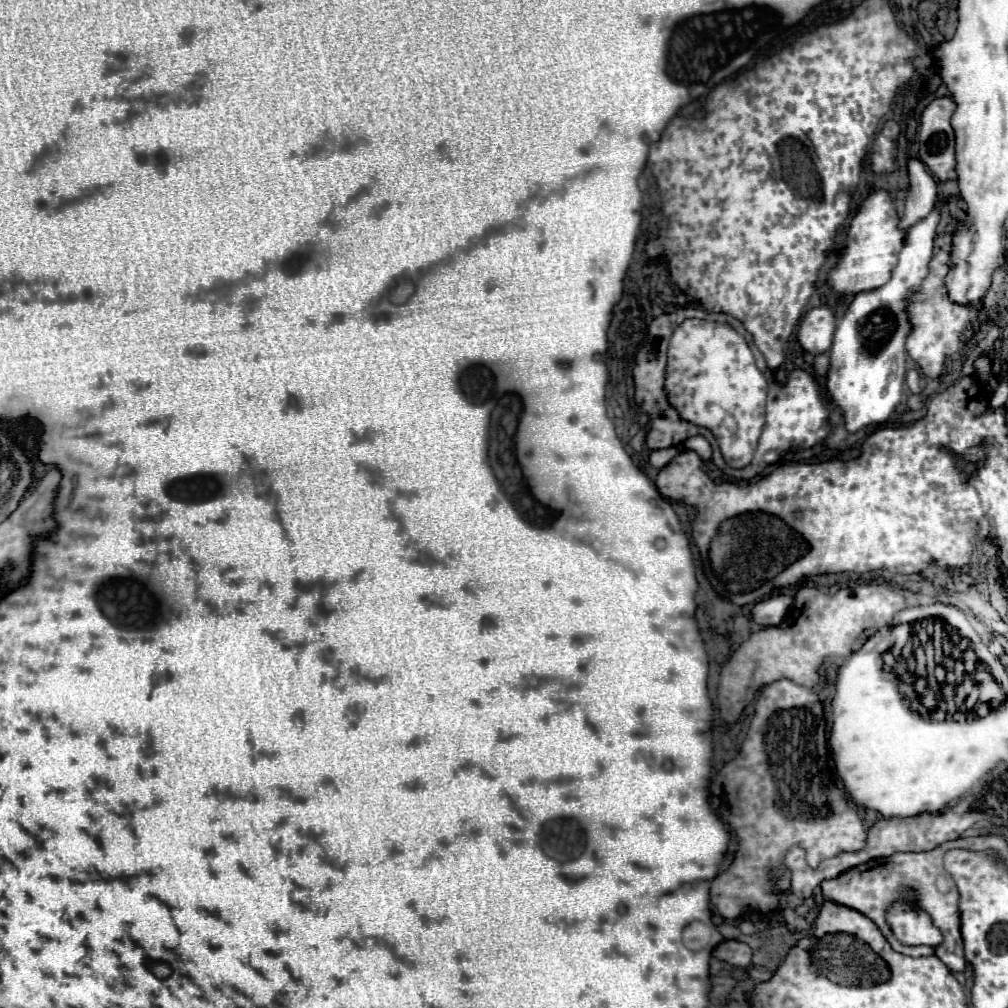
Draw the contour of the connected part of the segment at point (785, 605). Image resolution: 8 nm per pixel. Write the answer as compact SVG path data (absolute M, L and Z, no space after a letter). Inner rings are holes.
M774 595L752 607L752 619L764 627L778 625L784 619L786 611L792 607L792 603L794 601L790 595Z

